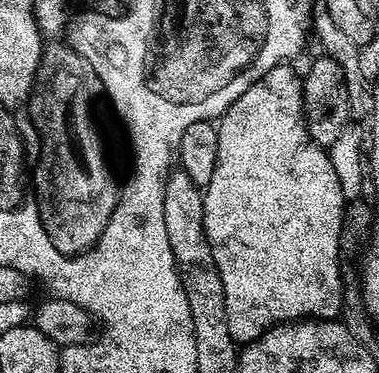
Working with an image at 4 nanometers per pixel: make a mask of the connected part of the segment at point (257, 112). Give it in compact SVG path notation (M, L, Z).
M283 62L276 65L272 70L268 70L268 74L264 74L252 86L248 86L248 90L244 90L244 94L240 98L236 98L236 102L232 102L230 109L217 121L218 153L216 154L216 170L212 170L212 182L205 184L202 193L202 201L204 202L204 230L206 231L208 242L212 246L212 258L216 258L216 270L220 270L220 282L224 282L224 302L226 303L226 317L228 318L228 334L232 334L235 345L238 346L245 346L251 340L260 338L267 328L272 328L275 324L285 324L292 320L332 320L339 315L338 311L342 308L342 264L338 261L338 251L342 248L342 222L344 226L348 197L340 190L340 178L336 178L336 170L332 170L329 151L314 143L306 130L306 120L302 116L302 76L299 73L294 73L290 67L289 63Z

